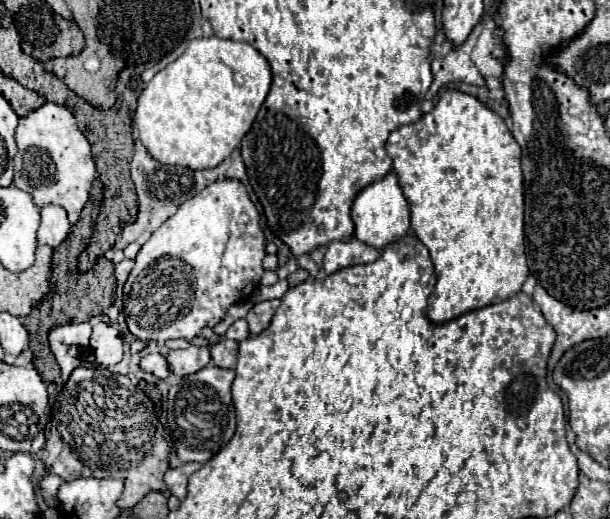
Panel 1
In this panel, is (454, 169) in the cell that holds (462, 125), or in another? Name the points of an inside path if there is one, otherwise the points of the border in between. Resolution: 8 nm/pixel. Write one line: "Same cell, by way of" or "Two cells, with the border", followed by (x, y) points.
Same cell, by way of (455, 147)

